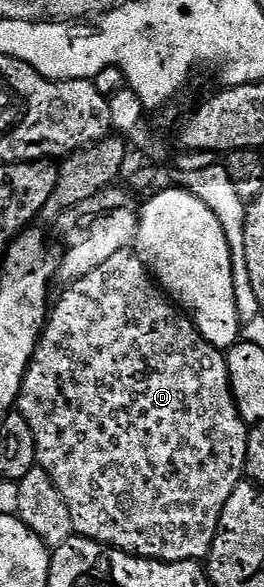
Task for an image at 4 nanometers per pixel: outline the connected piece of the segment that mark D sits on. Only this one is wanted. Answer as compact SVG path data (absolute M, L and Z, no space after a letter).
M130 248L120 250L120 254L112 254L104 266L96 266L92 274L73 281L67 288L70 289L59 300L57 297L49 313L48 323L30 361L16 405L28 426L32 426L32 434L36 438L37 467L46 471L56 490L60 490L72 514L77 535L87 536L110 548L119 548L122 552L145 556L147 560L165 560L168 564L185 560L205 561L218 533L224 506L228 506L228 498L232 498L236 486L243 483L248 450L248 426L240 418L230 389L230 375L223 349L212 346L202 337L193 320L175 307L170 297L158 287L142 257Z

